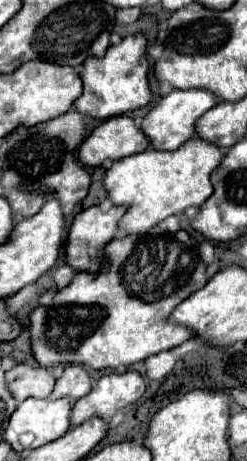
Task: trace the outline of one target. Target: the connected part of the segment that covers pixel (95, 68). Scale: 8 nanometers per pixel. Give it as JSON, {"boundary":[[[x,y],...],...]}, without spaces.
{"boundary":[[[133,34],[123,38],[121,44],[109,46],[103,58],[87,58],[83,62],[83,72],[81,72],[83,94],[75,100],[75,108],[91,118],[107,120],[145,106],[151,100],[147,70],[149,70],[149,62],[147,62],[145,36]]]}

